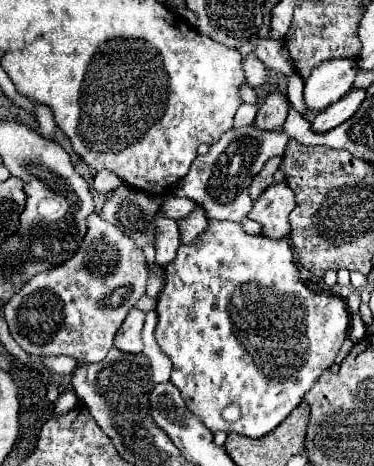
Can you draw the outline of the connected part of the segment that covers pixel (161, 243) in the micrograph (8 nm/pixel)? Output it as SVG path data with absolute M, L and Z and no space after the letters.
M159 214L155 218L155 224L157 224L157 230L155 230L157 258L155 258L155 262L159 266L165 266L175 258L175 252L177 252L177 248L181 244L179 230L177 230L177 222L171 220L171 218L165 218L163 214Z

